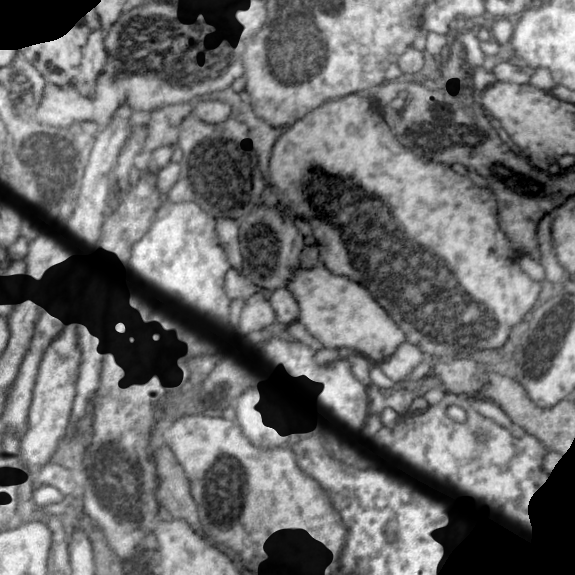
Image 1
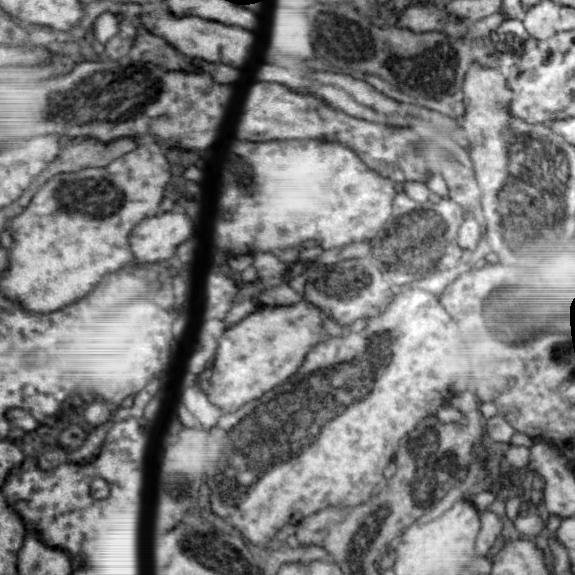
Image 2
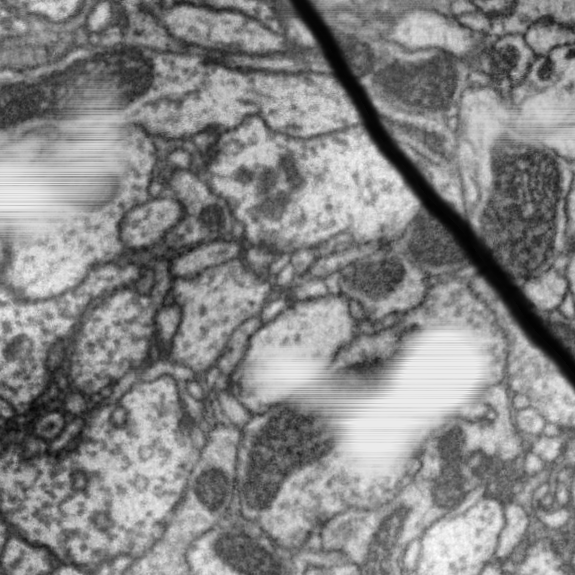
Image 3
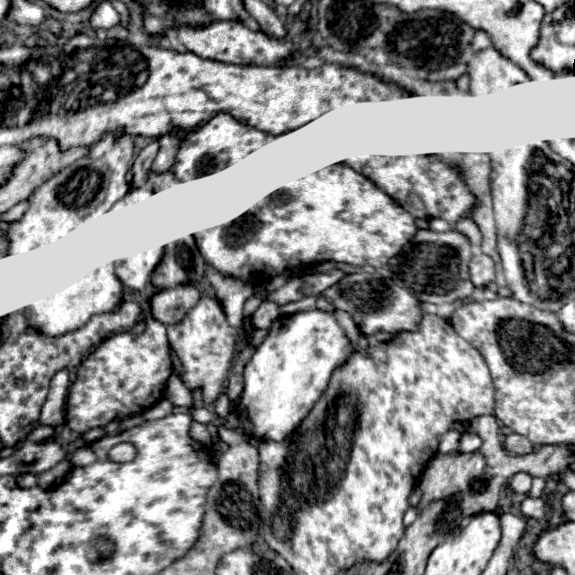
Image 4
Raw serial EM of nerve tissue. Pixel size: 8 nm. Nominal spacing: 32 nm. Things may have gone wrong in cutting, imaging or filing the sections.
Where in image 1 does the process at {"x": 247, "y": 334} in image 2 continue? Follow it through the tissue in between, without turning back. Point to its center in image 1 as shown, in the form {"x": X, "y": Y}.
{"x": 342, "y": 312}

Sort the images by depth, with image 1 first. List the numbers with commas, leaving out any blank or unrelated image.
1, 2, 3, 4

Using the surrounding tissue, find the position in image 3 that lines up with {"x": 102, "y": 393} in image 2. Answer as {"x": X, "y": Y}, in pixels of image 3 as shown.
{"x": 80, "y": 383}

